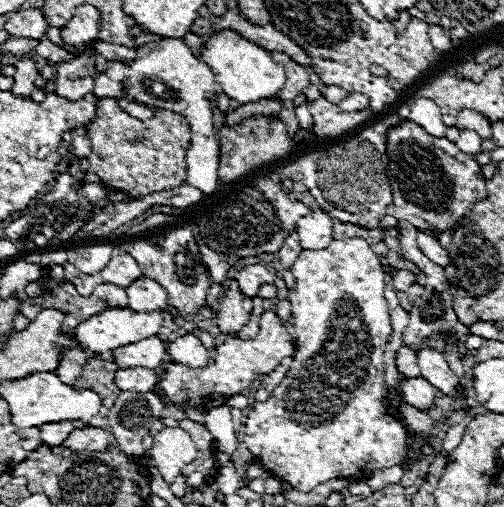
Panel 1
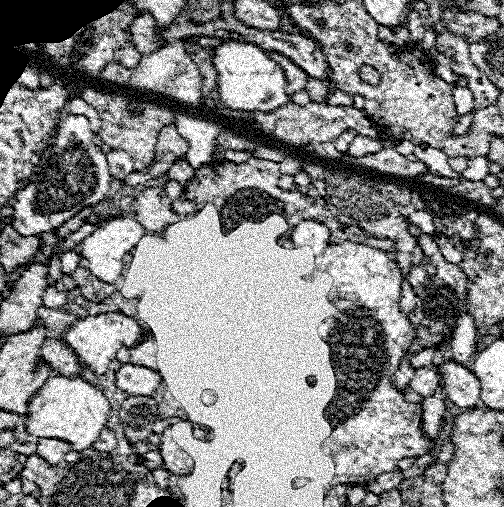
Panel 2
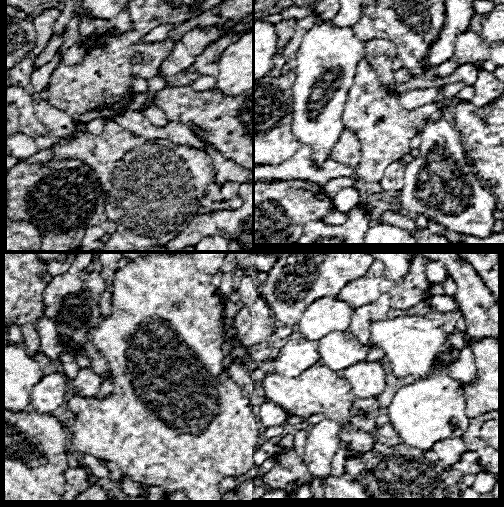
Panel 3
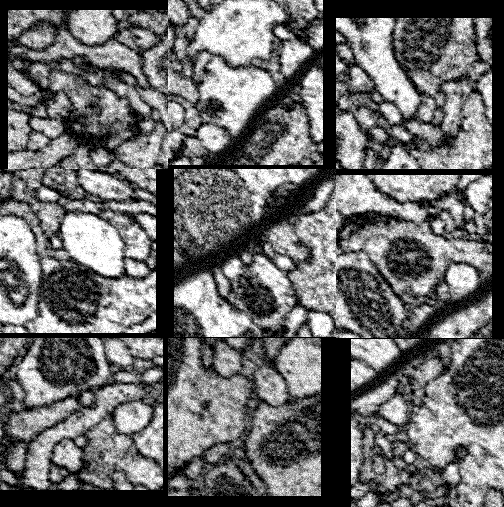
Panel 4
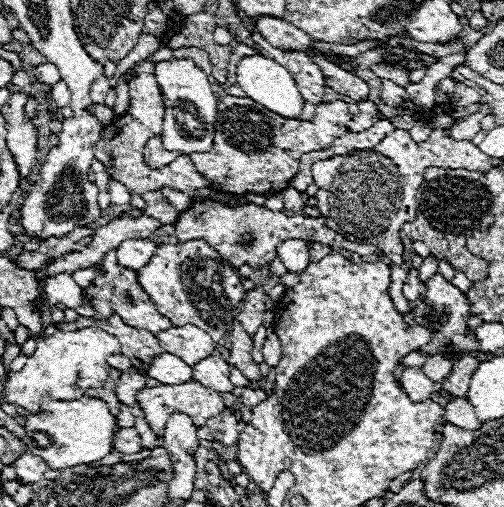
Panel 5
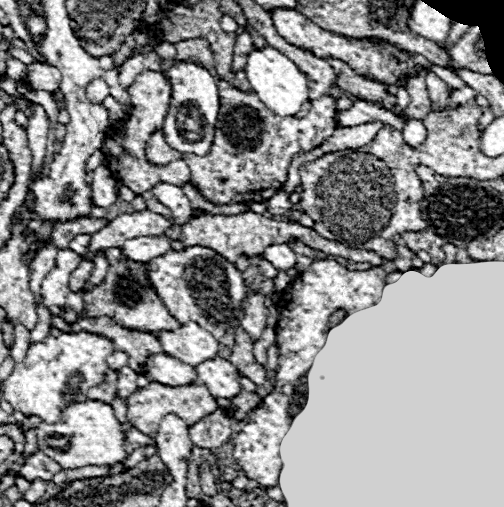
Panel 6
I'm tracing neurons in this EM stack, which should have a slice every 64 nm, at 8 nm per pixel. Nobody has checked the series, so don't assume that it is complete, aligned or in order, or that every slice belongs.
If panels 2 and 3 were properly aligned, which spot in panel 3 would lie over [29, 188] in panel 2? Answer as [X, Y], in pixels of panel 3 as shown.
[483, 192]

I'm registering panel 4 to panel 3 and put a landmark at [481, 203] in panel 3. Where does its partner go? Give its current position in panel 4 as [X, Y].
[27, 375]

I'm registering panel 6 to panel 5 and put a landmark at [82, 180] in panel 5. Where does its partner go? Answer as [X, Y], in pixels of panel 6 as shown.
[83, 176]

